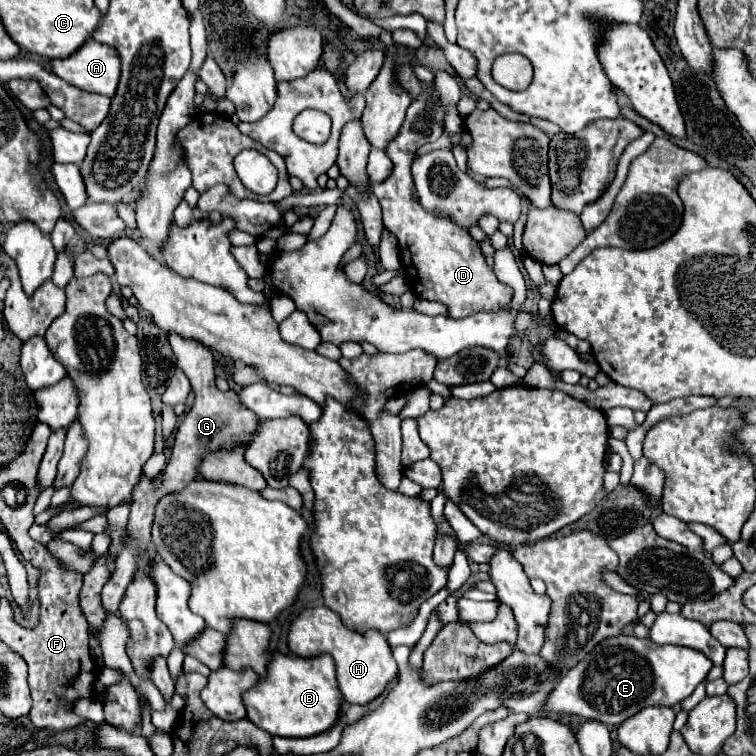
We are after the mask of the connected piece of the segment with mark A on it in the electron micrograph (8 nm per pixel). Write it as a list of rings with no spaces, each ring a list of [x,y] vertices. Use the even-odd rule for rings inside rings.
[[[89,40],[77,56],[53,60],[51,66],[57,76],[63,76],[63,80],[69,80],[73,86],[109,98],[115,96],[121,76],[121,58],[115,48],[95,40]]]

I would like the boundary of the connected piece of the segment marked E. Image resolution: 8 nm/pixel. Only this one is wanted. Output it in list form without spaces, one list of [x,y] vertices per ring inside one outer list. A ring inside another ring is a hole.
[[[621,634],[597,644],[589,656],[561,678],[557,690],[549,696],[549,704],[545,704],[545,712],[579,714],[617,726],[647,706],[675,706],[683,702],[707,678],[711,668],[711,660],[693,648],[659,646],[651,640]]]

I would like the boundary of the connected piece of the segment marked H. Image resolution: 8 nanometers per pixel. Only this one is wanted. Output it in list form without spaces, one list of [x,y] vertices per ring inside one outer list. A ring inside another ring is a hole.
[[[325,606],[307,608],[293,620],[289,628],[289,648],[293,654],[301,658],[331,654],[337,664],[337,682],[341,684],[341,692],[349,704],[371,704],[399,674],[397,662],[391,654],[391,646],[385,634],[377,630],[365,634],[351,632],[341,624],[339,614]]]

